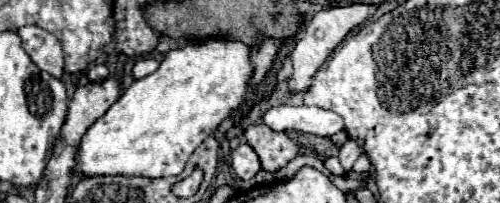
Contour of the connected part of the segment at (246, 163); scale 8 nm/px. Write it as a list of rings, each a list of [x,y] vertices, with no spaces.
[[[240,143],[236,151],[232,151],[232,167],[242,181],[250,181],[260,171],[260,159],[256,151],[248,143]]]

